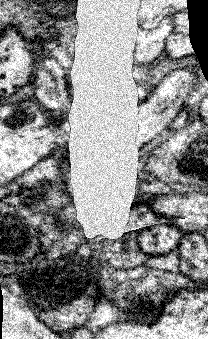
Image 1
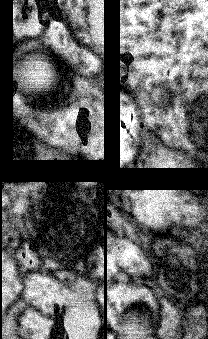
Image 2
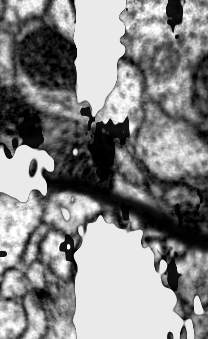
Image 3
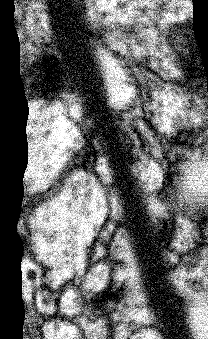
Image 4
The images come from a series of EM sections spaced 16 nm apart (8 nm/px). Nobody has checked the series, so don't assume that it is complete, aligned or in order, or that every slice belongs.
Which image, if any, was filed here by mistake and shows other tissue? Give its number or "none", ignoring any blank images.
1

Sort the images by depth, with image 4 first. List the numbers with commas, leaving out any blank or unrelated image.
4, 2, 3

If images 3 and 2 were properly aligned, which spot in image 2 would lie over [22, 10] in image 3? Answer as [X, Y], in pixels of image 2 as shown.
[17, 32]

